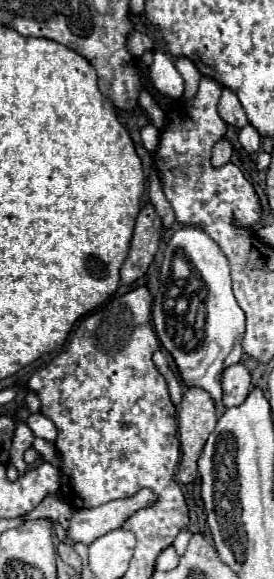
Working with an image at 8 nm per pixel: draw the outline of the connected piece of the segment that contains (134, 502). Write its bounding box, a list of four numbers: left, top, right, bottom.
[66,489,158,545]

